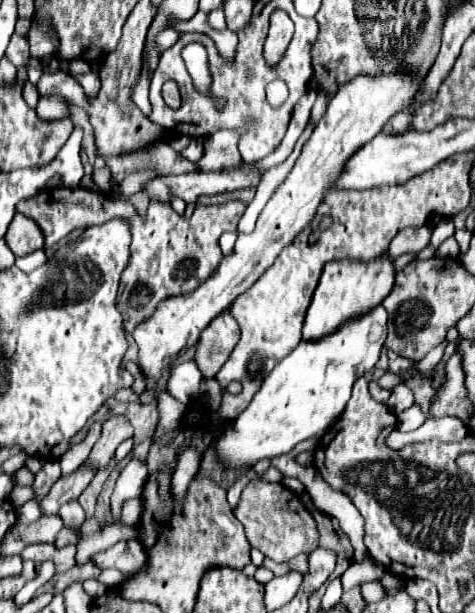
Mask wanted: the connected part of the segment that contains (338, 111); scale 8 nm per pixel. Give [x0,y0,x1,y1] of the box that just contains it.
[133,72,423,404]

